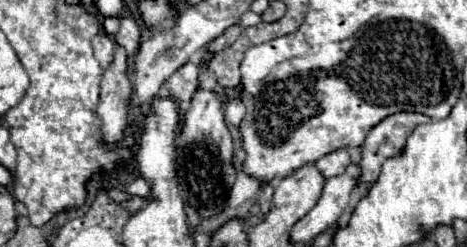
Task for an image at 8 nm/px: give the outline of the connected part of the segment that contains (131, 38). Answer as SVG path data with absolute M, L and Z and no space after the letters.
M121 18L121 30L115 34L115 42L125 46L129 58L133 58L137 54L139 38L141 38L139 24L133 18Z

